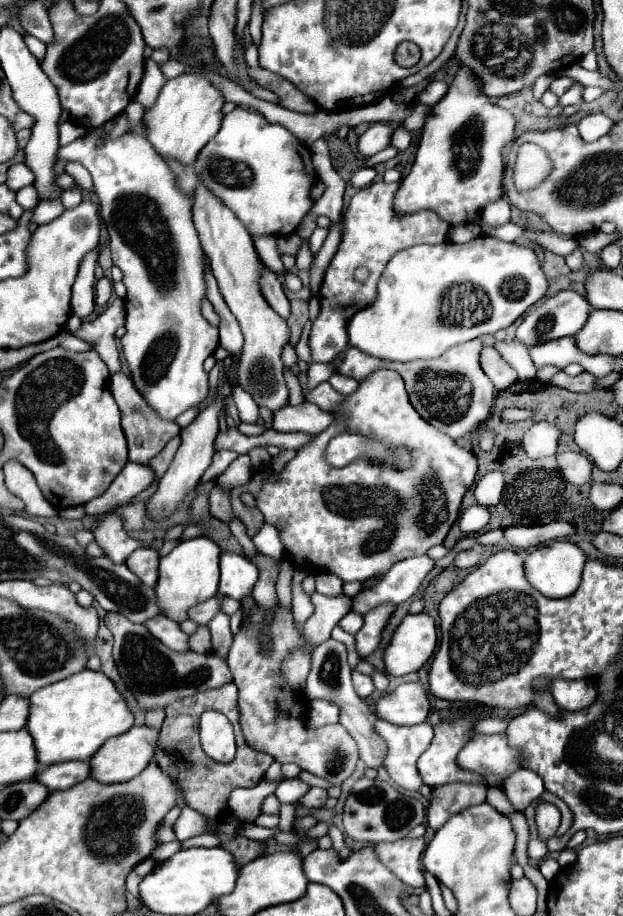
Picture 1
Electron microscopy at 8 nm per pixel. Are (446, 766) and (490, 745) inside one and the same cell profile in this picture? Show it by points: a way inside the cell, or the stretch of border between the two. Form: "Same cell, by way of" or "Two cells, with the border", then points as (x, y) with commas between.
Two cells, with the border (474, 734), (468, 745), (458, 754), (457, 763), (460, 765), (460, 768), (477, 772), (481, 777), (485, 778)

